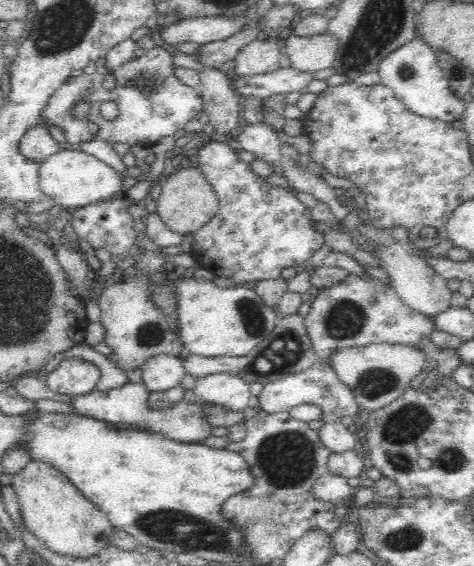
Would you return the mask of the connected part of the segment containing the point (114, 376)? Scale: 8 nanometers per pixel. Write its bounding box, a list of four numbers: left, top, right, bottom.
[45,344,128,394]

